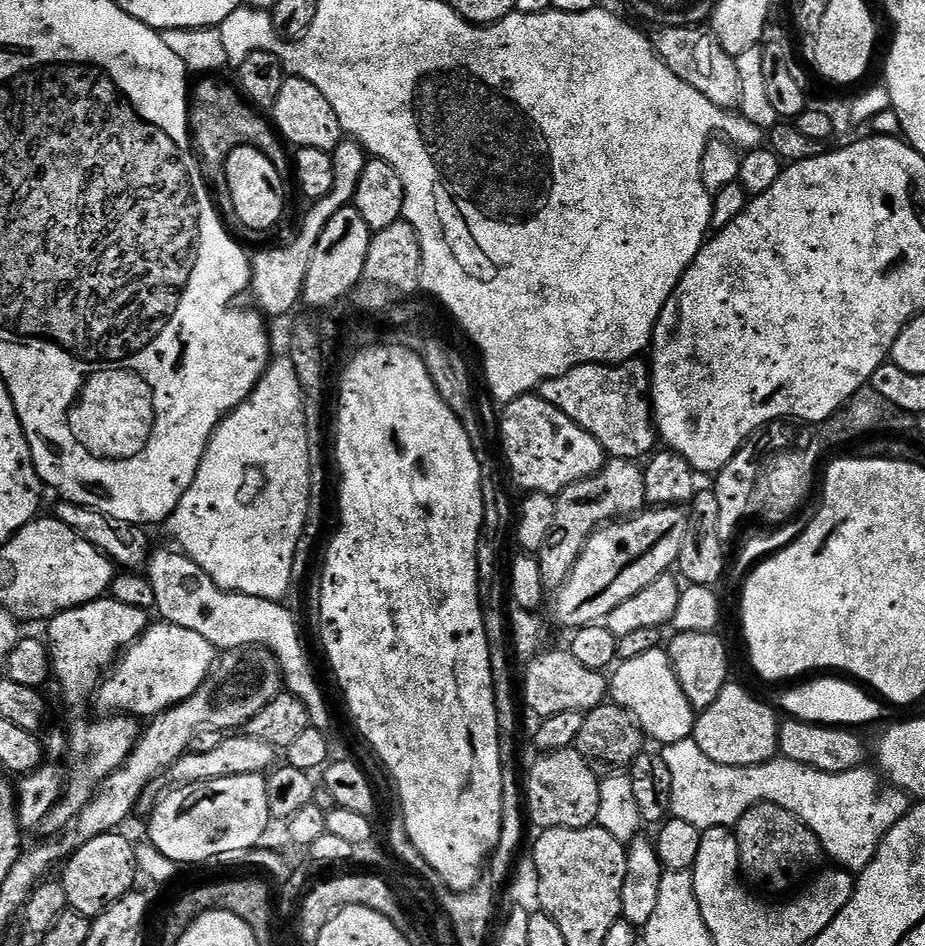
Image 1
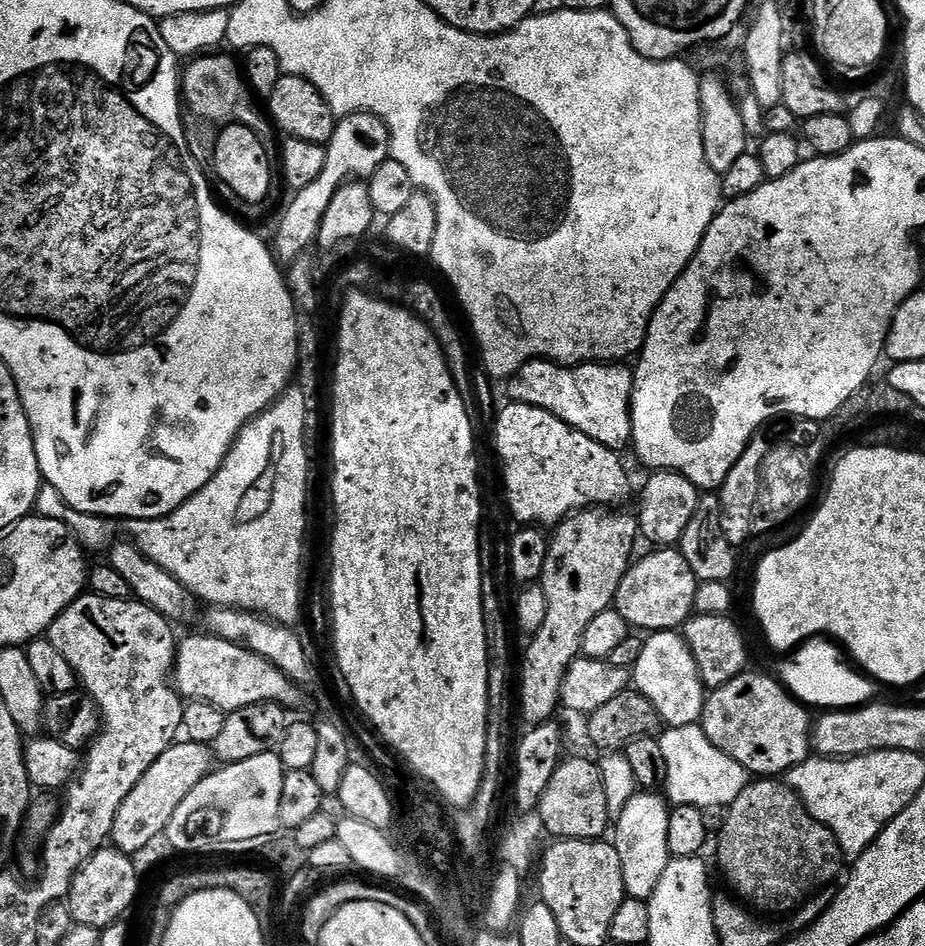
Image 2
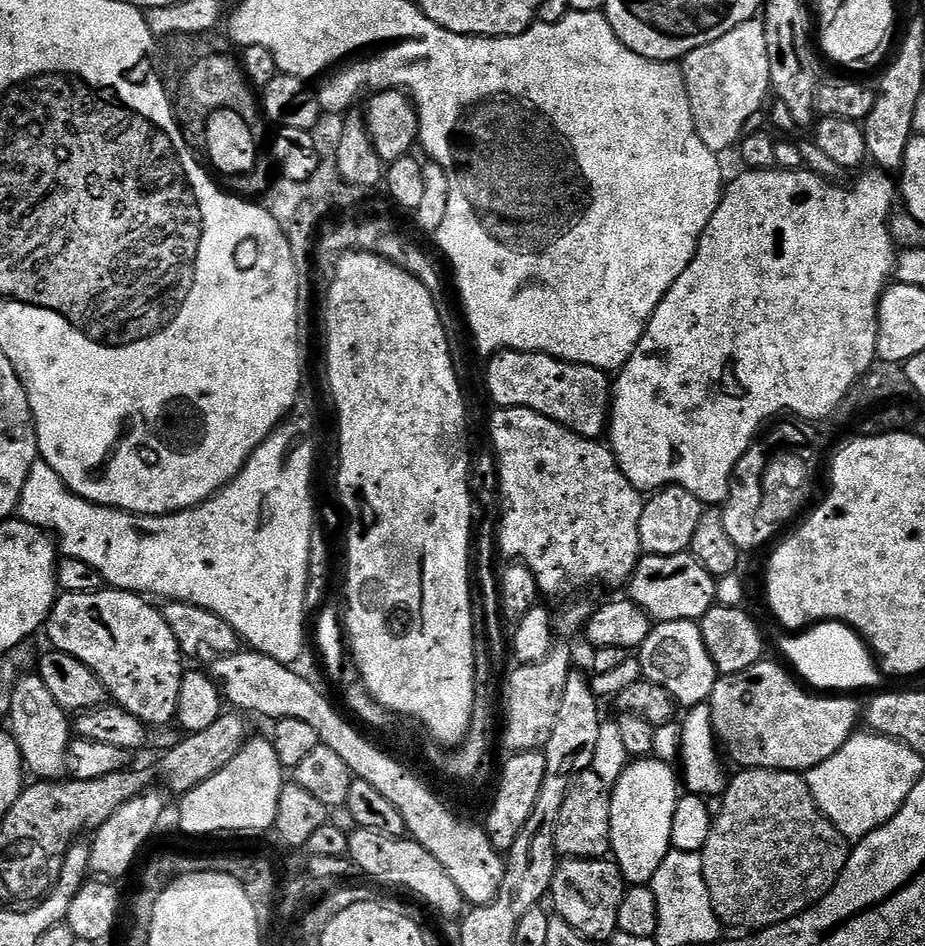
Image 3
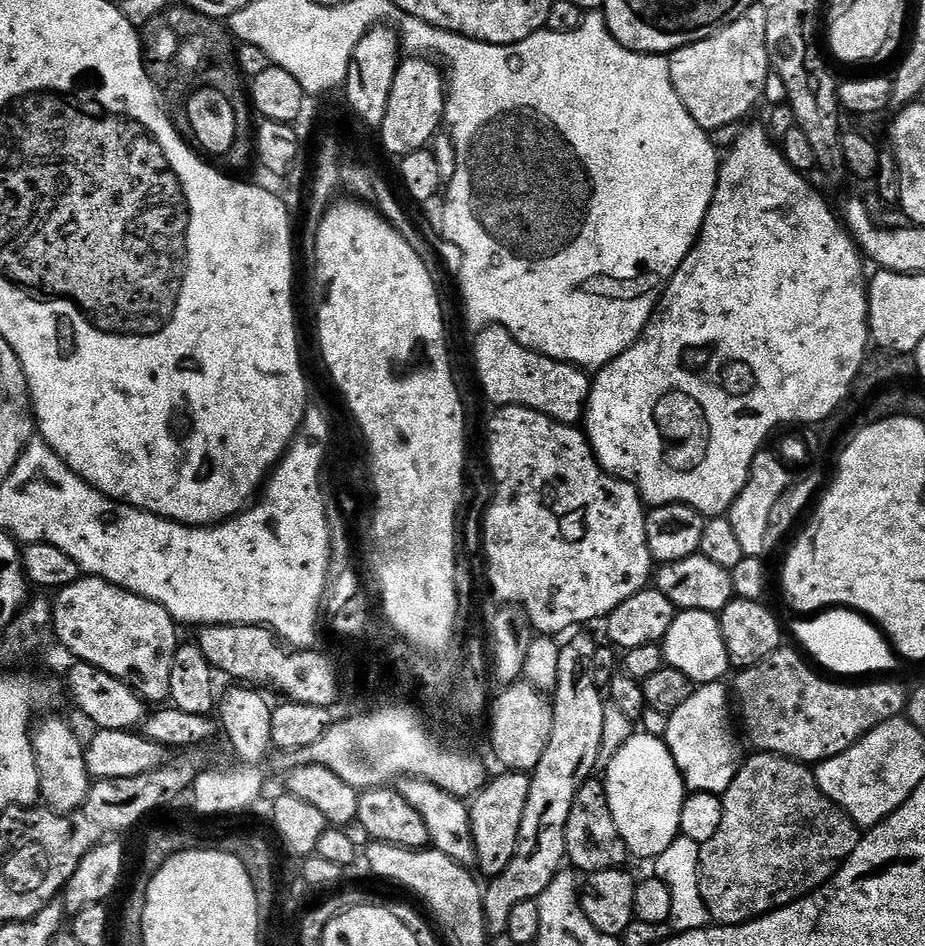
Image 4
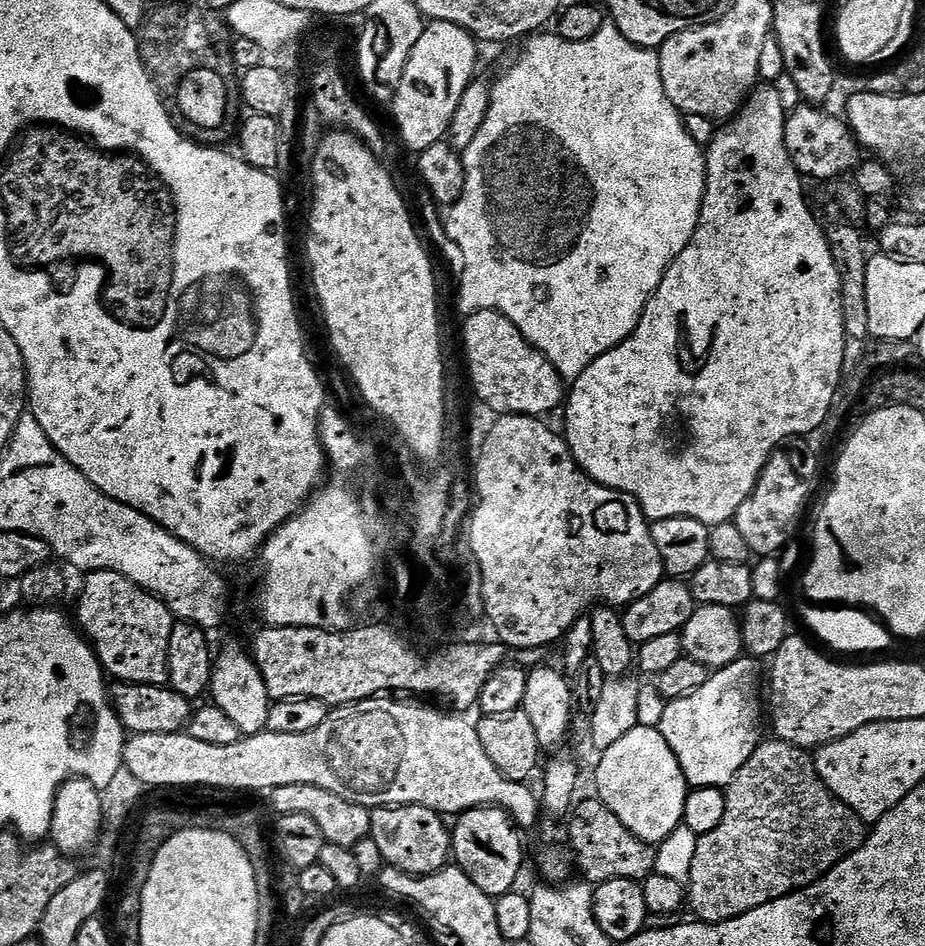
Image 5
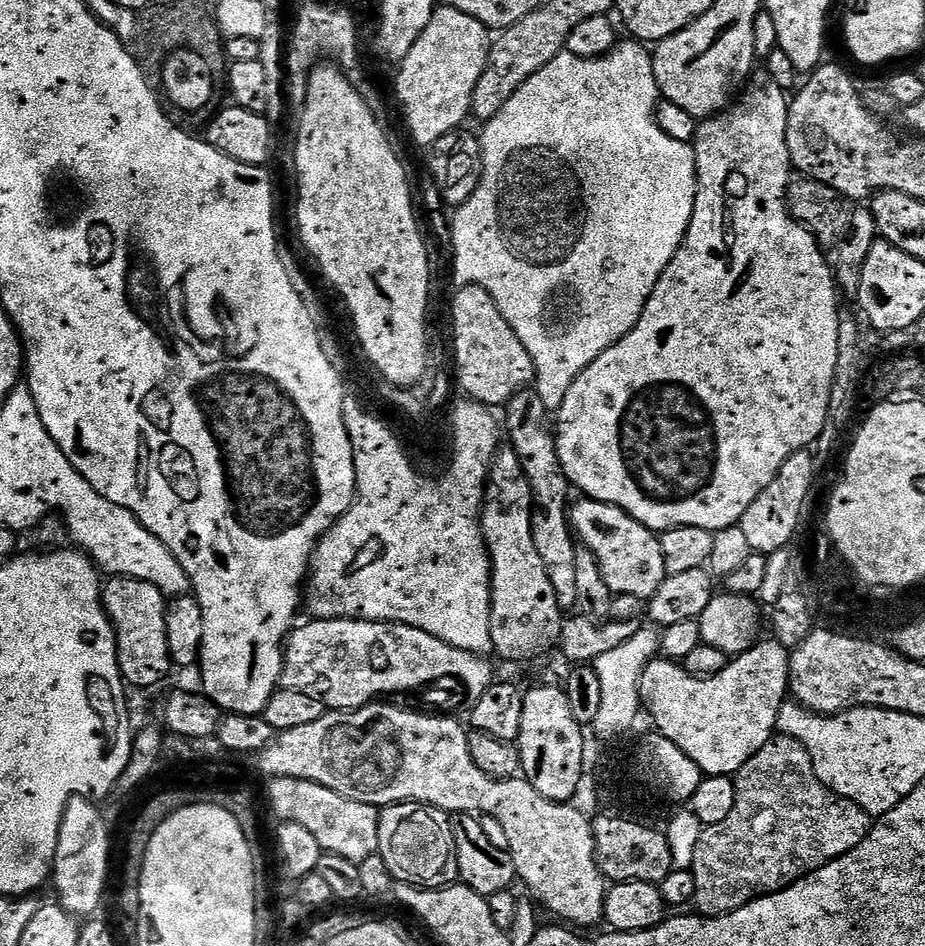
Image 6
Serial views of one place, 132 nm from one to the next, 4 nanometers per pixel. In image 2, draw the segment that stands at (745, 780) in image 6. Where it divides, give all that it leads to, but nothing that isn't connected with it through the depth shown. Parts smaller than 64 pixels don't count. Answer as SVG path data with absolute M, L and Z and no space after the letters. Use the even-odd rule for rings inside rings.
M753 779L742 790L742 794L738 794L738 798L728 805L726 815L728 817L720 828L720 841L716 844L716 860L720 863L725 882L732 887L731 895L757 913L773 912L776 916L783 912L795 913L813 893L828 886L846 863L840 843L831 830L814 819L796 792L779 779Z

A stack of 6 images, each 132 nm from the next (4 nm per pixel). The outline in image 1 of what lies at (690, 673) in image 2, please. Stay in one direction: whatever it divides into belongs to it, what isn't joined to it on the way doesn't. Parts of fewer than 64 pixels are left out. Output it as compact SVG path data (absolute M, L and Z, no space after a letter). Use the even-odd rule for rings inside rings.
M663 647L646 650L646 654L638 654L638 658L617 663L610 676L610 696L614 703L625 708L635 718L636 723L644 729L645 737L649 741L657 740L657 745L682 742L693 735L697 713L690 706L686 694L682 694L682 686L674 674L670 658Z

